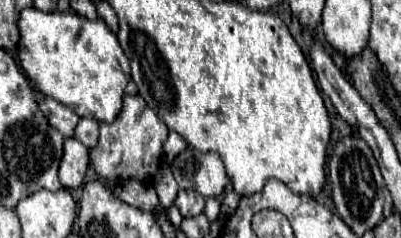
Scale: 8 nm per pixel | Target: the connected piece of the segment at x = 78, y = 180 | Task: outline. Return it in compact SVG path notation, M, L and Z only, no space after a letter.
M65 138L63 158L61 158L61 164L59 164L59 182L61 182L61 186L67 188L67 190L79 188L83 184L87 164L89 164L87 148L75 138Z

